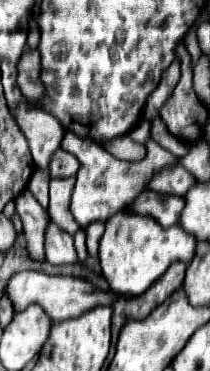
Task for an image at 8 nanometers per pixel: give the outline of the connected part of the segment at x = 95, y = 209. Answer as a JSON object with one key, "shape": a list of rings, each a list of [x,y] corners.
{"shape":[[[64,134],[60,148],[68,150],[80,162],[80,169],[76,176],[78,180],[76,180],[76,186],[74,186],[74,192],[70,198],[70,212],[82,228],[86,228],[94,220],[108,220],[110,216],[114,216],[118,210],[122,210],[122,206],[126,202],[130,202],[130,198],[134,198],[134,194],[140,194],[144,190],[146,178],[152,176],[152,172],[160,170],[162,166],[172,166],[178,162],[168,150],[164,150],[154,140],[146,142],[148,154],[140,162],[118,160],[112,154],[108,154],[106,150],[102,150],[96,142],[90,142],[88,138],[86,140],[76,138],[74,134]]]}

